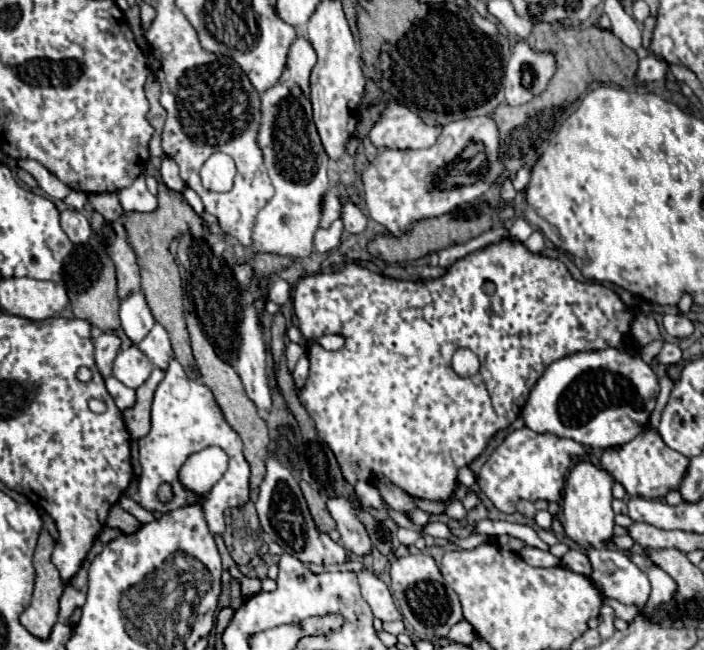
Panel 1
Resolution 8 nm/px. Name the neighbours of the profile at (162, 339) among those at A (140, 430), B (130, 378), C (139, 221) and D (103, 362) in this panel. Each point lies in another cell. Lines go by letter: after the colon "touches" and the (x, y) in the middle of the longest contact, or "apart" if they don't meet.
A: touches (159, 368)
B: touches (145, 354)
C: touches (168, 337)
D: apart

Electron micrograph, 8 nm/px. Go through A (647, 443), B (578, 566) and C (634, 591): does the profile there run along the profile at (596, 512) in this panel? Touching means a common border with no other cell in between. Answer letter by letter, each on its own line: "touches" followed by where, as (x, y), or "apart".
A: touches (607, 471)
B: touches (578, 546)
C: touches (595, 547)

